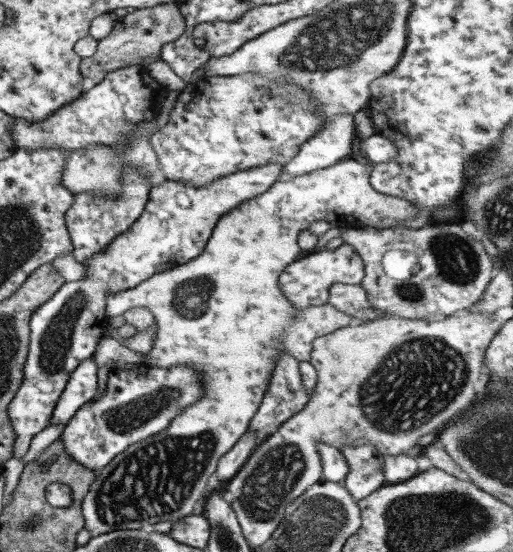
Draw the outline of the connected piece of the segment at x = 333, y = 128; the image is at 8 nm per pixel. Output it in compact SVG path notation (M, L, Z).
M336 115L326 120L326 125L308 139L279 174L280 181L325 169L351 156L351 142L356 132L353 115Z

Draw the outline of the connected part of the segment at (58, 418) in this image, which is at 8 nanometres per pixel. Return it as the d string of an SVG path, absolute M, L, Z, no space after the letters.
M94 357L84 360L71 373L66 389L52 411L49 424L67 424L83 405L98 392L98 366Z

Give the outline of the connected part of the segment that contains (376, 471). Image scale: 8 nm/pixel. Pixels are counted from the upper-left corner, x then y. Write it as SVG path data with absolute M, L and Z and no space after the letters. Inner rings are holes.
M345 444L340 452L348 462L348 475L342 484L357 501L386 484L382 473L385 456L377 448L371 444Z

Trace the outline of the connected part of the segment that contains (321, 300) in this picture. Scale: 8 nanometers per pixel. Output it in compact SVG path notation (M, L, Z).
M344 243L334 250L309 252L291 262L279 276L283 295L297 308L320 306L329 302L329 288L334 283L360 285L365 275L365 264L357 250Z

